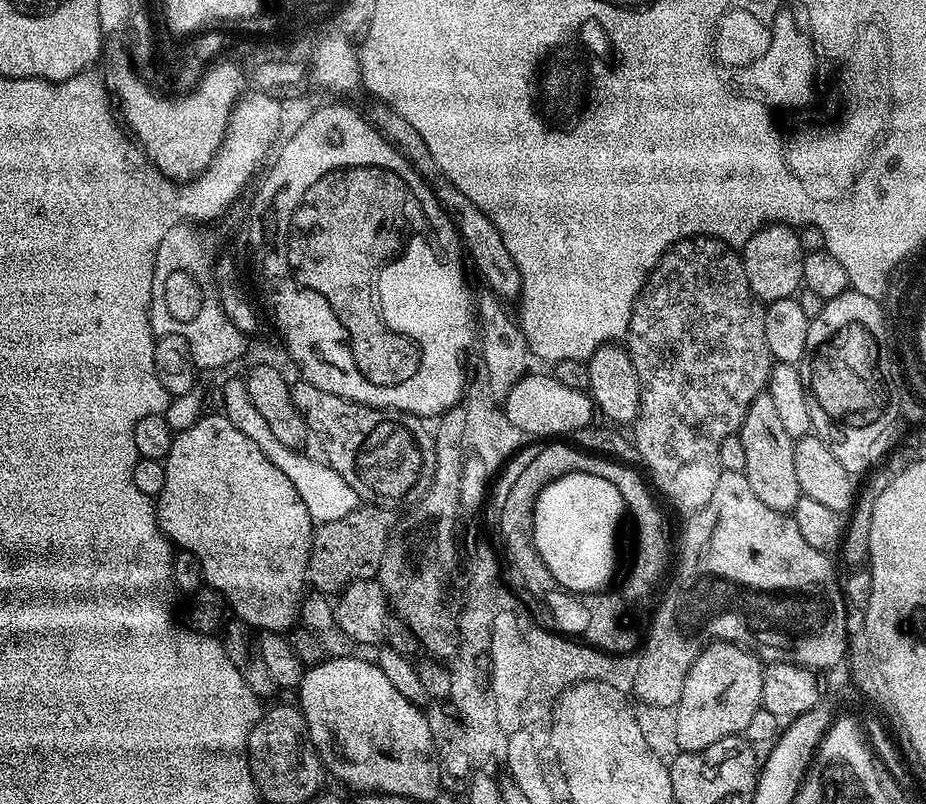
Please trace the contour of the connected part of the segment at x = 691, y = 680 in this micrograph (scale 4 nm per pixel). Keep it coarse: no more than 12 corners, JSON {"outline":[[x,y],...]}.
{"outline":[[705,636],[679,741],[697,760],[751,733],[768,673],[733,639]]}

